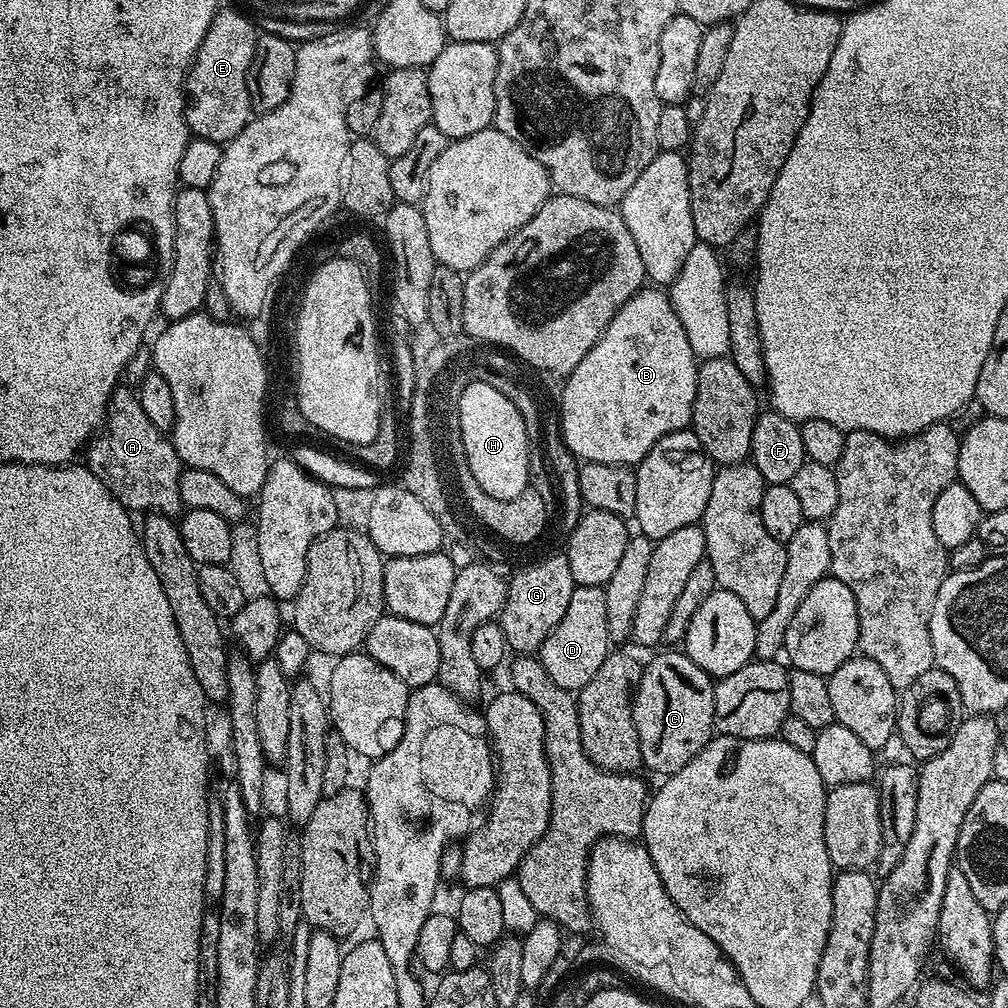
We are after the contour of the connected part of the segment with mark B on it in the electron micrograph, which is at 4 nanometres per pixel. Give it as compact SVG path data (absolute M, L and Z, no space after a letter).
M645 286L641 288L640 291L635 292L635 294L621 306L618 310L618 314L614 314L610 326L606 326L602 338L598 338L598 342L590 350L590 354L586 354L586 358L582 358L582 362L578 362L578 366L574 366L574 370L568 373L565 379L564 393L561 394L560 402L560 424L565 445L572 451L575 457L584 462L593 460L594 462L622 464L625 466L635 466L639 464L640 460L646 458L646 454L650 454L650 450L663 436L671 432L685 431L685 429L691 425L694 394L696 393L697 367L698 357L694 354L694 350L690 346L690 338L686 338L684 321L678 318L678 314L674 310L671 295L656 286Z

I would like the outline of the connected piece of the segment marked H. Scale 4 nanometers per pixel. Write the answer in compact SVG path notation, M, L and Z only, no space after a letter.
M474 382L466 386L462 391L461 401L458 402L458 414L460 415L462 430L462 445L465 446L466 462L470 466L470 474L474 474L478 486L490 494L490 498L518 498L530 484L528 470L528 435L526 434L526 422L514 402L510 402L501 391L486 382Z

